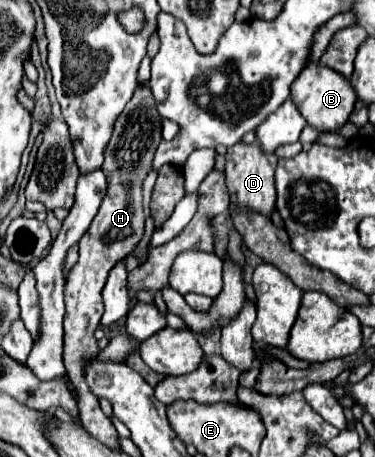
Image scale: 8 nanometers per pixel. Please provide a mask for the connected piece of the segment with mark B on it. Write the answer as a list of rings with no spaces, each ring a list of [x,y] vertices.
[[[310,62],[302,74],[298,76],[298,80],[292,84],[292,100],[298,106],[298,110],[304,114],[306,122],[316,128],[318,132],[328,132],[328,130],[340,130],[346,122],[348,116],[352,114],[354,102],[358,100],[358,96],[354,94],[354,88],[350,86],[350,82],[346,78],[342,78],[342,74],[330,70],[328,66],[322,66],[320,62]]]

